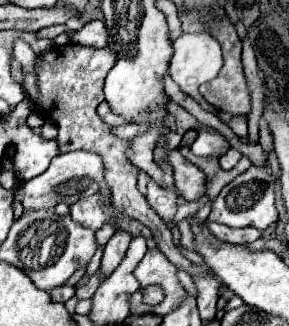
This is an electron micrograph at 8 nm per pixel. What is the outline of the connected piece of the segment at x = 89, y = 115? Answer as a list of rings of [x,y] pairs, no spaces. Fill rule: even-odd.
[[[63,45],[55,47],[49,53],[37,57],[37,85],[41,91],[41,101],[37,103],[35,111],[41,113],[43,119],[51,119],[57,123],[59,135],[59,149],[61,153],[69,151],[91,151],[97,153],[105,161],[105,181],[113,191],[113,205],[117,211],[145,223],[145,227],[151,229],[153,239],[159,247],[159,251],[179,269],[193,275],[195,263],[185,259],[177,245],[173,243],[171,229],[161,221],[161,217],[149,209],[147,199],[137,191],[137,169],[127,161],[125,149],[129,147],[129,139],[119,139],[109,133],[109,125],[97,115],[97,105],[105,99],[103,97],[103,81],[117,61],[115,53],[109,53],[107,49],[95,49],[95,47],[83,47],[83,45]]]

